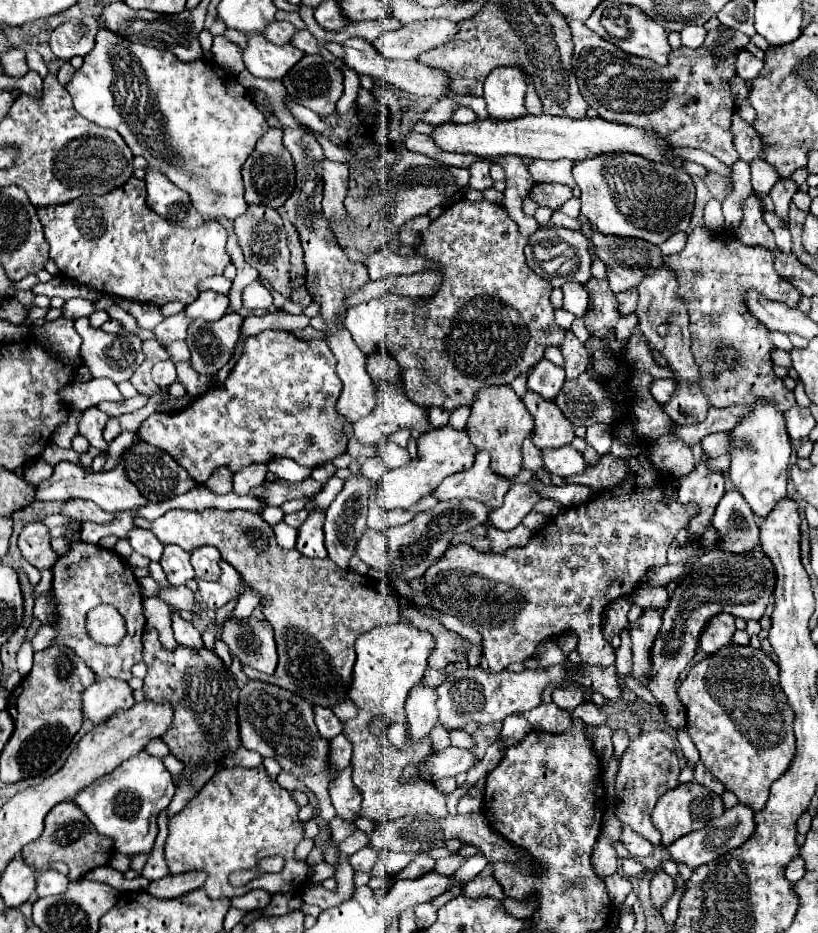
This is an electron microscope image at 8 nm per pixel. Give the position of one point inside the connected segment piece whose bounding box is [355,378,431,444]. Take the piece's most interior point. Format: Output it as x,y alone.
394,411

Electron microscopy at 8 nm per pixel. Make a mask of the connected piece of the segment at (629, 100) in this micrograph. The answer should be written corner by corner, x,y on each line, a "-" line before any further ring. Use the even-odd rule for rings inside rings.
573,20
569,26
575,42
573,70
577,84
587,104
597,110
599,118
653,130
673,146
705,150
727,166
739,160
731,132
731,118
735,114
731,94
735,54
721,60
705,46
699,46
697,50
679,46
671,50
669,64
659,66
653,64
653,60
621,52
621,48
599,38
583,22

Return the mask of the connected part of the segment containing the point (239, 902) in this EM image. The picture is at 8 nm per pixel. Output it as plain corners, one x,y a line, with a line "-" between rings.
257,888
257,890
251,890
251,892
247,892
245,896
233,898
233,902
231,902
231,904
233,904
235,908
239,908
239,910
245,910
245,912
249,912
249,910
255,910
255,908
265,908
269,900
271,900
271,894
269,894
267,890
261,890
261,888

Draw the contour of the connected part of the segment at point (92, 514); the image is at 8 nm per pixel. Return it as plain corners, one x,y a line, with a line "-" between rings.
67,500
61,514
69,516
73,520
79,520
79,522
97,522
97,524
107,524
115,518
113,514
103,512
89,500

